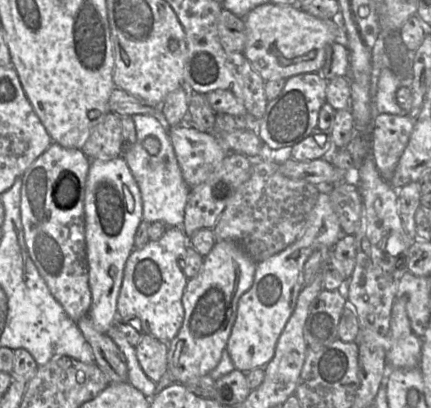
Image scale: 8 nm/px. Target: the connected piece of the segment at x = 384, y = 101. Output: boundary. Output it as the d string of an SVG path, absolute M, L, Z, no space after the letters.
M384 67L380 71L375 96L375 109L377 113L407 114L399 107L396 101L396 92L402 84L402 78L390 67Z

